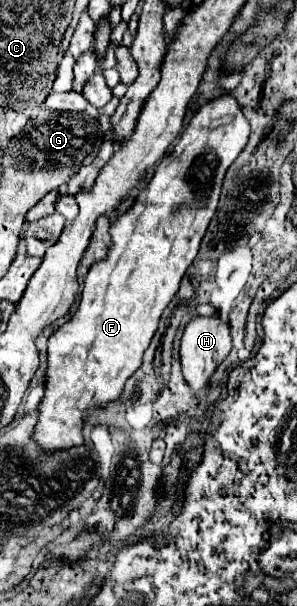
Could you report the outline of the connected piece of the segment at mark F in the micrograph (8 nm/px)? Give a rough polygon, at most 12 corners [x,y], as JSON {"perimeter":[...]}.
{"perimeter":[[194,114],[48,340],[34,440],[82,444],[198,254],[250,124]]}

